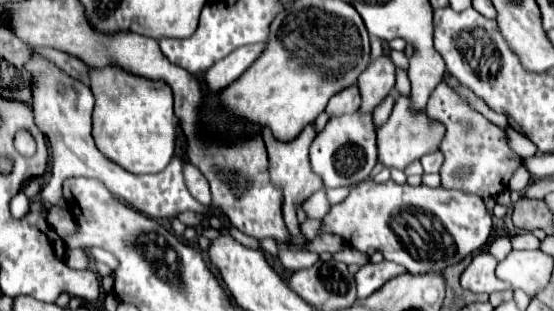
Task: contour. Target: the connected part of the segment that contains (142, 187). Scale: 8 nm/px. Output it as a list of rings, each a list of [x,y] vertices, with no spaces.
[[[31,59],[27,69],[33,73],[33,117],[35,125],[45,133],[51,147],[51,177],[40,195],[47,206],[67,208],[61,183],[69,177],[93,177],[101,179],[105,187],[121,201],[129,203],[151,219],[175,219],[183,211],[205,211],[205,207],[193,199],[183,177],[183,157],[175,155],[165,171],[159,175],[133,175],[109,161],[93,143],[91,137],[91,111],[95,97],[83,81],[75,81],[59,71],[47,59]]]

